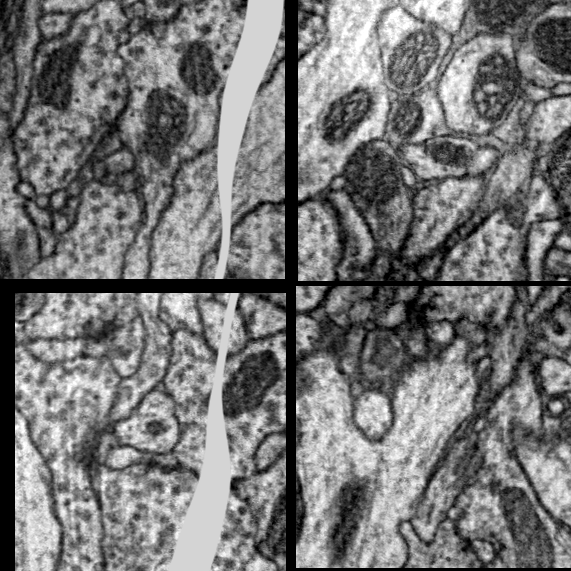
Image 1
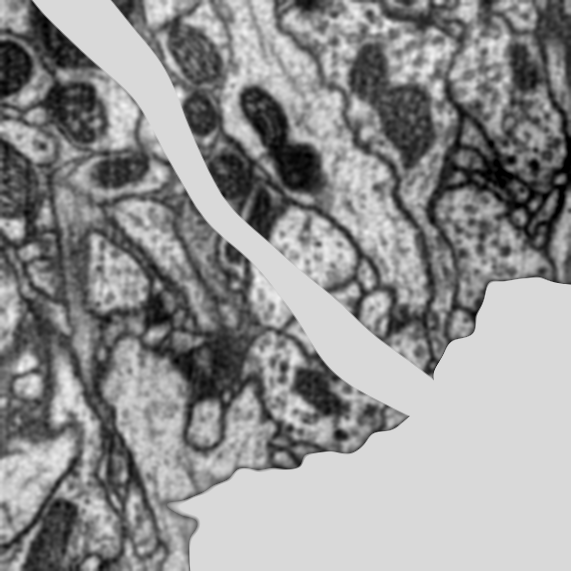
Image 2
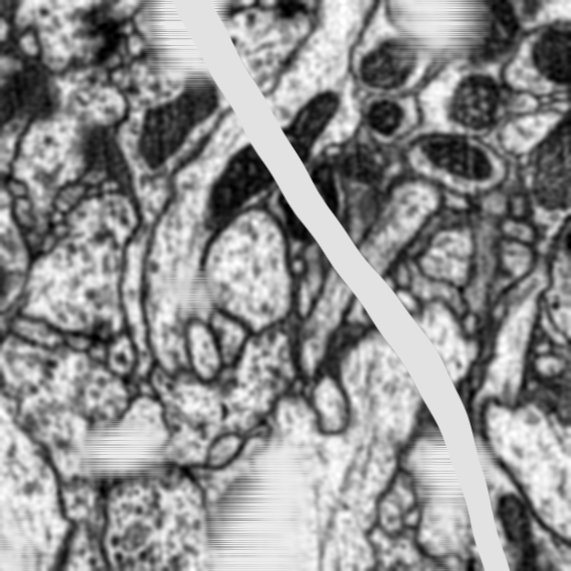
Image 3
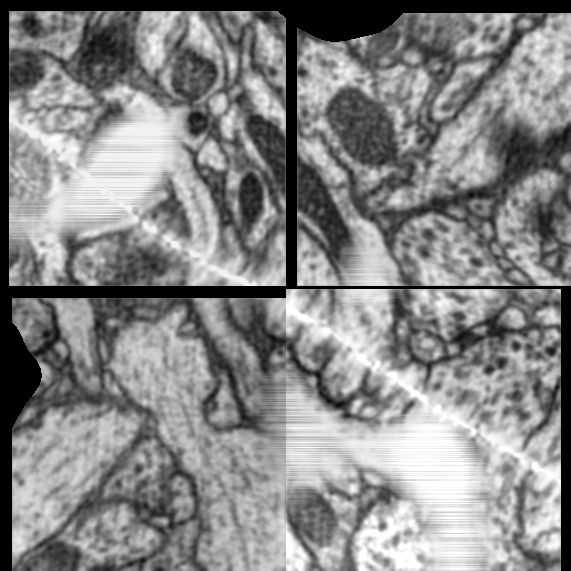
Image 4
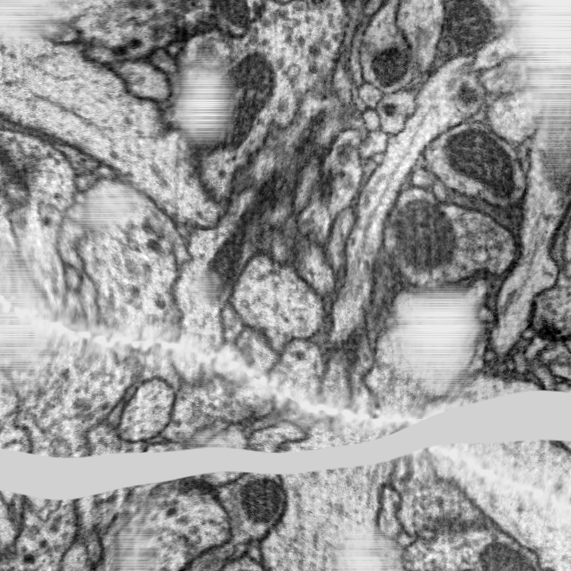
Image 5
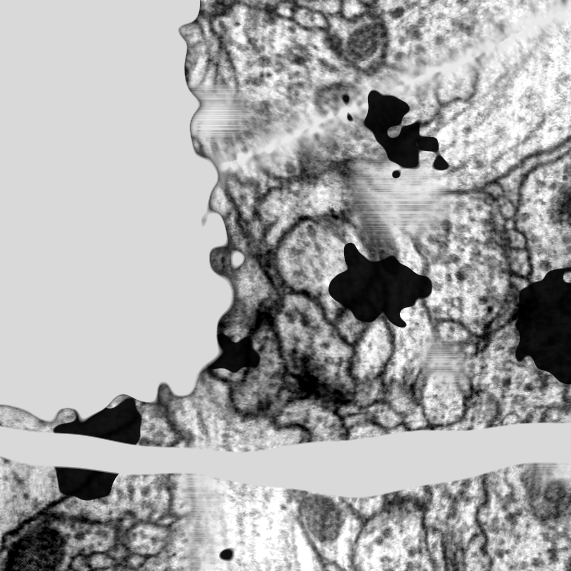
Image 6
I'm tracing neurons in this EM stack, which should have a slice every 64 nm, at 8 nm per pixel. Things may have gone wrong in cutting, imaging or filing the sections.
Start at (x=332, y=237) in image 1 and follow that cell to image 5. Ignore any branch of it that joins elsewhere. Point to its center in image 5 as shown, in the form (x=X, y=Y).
(x=270, y=300)

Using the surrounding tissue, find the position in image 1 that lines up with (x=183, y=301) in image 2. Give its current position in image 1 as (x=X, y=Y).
(x=407, y=291)

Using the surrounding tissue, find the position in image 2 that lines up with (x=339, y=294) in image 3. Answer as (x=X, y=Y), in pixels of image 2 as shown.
(x=198, y=308)

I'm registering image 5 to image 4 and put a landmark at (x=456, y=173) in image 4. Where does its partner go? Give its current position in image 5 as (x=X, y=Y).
(x=116, y=143)

